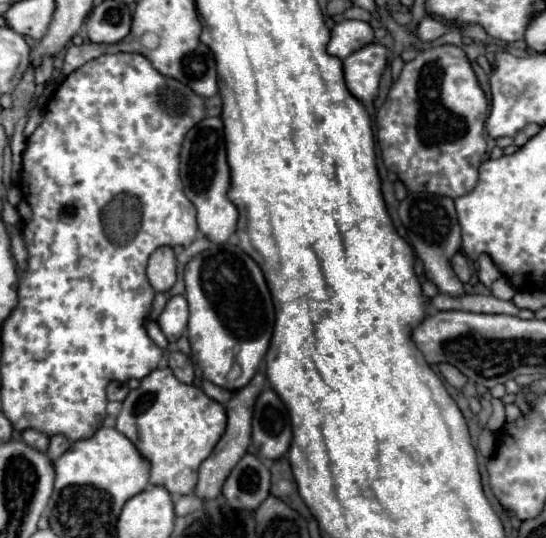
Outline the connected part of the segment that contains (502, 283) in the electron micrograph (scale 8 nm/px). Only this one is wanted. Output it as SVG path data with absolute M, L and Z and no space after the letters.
M506 278L496 280L490 290L495 297L503 300L511 300L517 291L507 282Z

